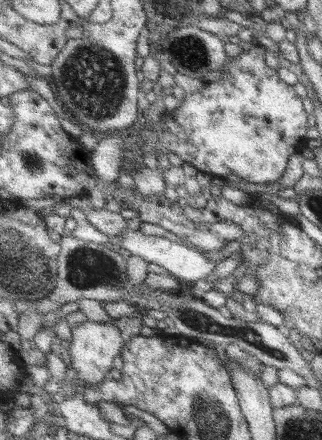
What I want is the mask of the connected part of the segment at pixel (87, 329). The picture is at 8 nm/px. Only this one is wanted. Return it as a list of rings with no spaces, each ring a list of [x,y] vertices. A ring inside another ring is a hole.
[[[91,320],[72,328],[72,341],[70,342],[70,352],[72,356],[73,369],[77,373],[77,379],[71,383],[65,382],[61,398],[73,397],[77,392],[85,392],[89,386],[99,387],[103,383],[111,380],[111,369],[115,367],[115,359],[122,356],[127,340],[117,324],[99,323]]]

